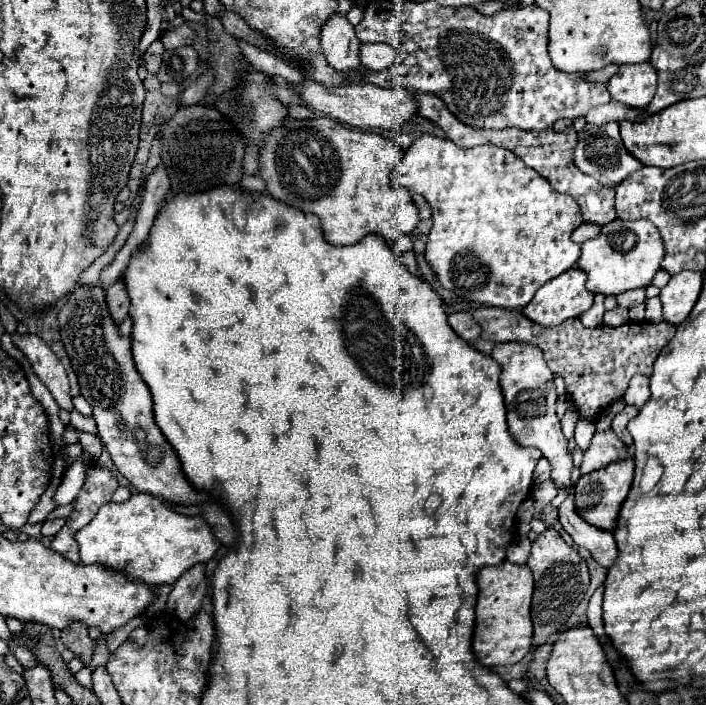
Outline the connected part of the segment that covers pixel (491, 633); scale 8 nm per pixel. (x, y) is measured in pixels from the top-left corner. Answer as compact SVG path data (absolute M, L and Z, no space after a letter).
M503 561L495 567L483 567L477 573L477 604L475 607L475 630L473 653L477 661L485 667L513 665L521 661L533 643L531 625L531 595L533 595L533 575L527 565L515 565Z

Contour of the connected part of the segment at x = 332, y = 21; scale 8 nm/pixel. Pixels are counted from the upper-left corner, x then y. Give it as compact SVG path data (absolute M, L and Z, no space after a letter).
M333 13L321 27L321 47L327 63L337 71L359 69L361 41L343 13Z

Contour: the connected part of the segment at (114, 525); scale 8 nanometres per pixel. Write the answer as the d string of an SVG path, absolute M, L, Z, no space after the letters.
M133 493L125 503L105 503L97 515L77 531L81 561L85 565L103 563L127 571L131 579L143 579L157 585L173 585L181 573L195 563L209 561L221 547L213 529L201 517L177 513L157 497Z

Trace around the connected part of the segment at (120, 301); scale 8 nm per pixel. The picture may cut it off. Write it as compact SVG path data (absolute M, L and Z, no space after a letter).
M117 279L107 291L107 309L109 309L109 315L115 321L115 325L121 325L121 321L127 317L129 297L127 297L127 291L125 291L125 285L121 279Z

